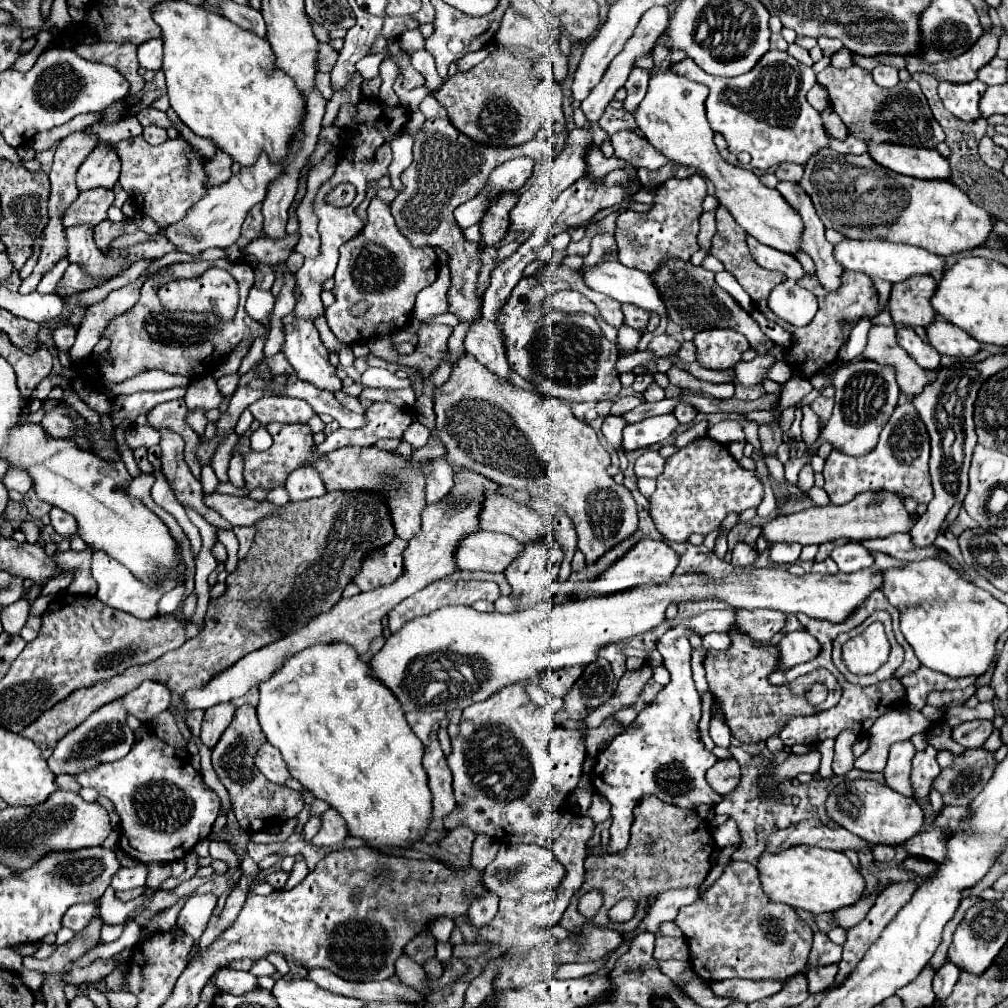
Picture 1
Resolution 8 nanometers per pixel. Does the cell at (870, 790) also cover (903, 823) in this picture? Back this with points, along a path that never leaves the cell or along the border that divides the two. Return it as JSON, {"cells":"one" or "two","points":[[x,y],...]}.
{"cells":"one","points":[[897,806]]}

